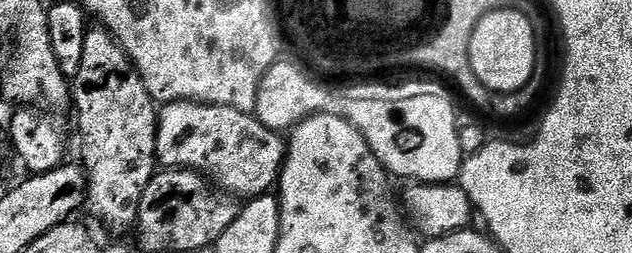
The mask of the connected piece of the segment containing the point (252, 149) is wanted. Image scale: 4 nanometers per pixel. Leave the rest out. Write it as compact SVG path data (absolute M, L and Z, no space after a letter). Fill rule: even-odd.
M169 102L159 110L155 157L160 167L198 170L223 193L239 200L250 200L268 193L278 183L283 161L287 159L287 144L282 133L261 124L254 113L246 114L237 108L214 106L208 102Z

